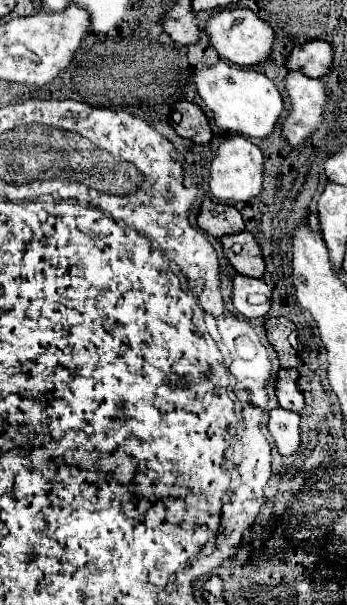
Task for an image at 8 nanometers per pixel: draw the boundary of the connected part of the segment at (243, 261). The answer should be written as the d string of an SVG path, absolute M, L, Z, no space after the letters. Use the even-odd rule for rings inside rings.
M240 231L236 235L222 235L220 243L222 243L224 257L240 275L246 275L246 277L262 277L264 275L264 259L262 259L260 247L248 231ZM232 245L240 245L240 251L232 253L230 251Z

